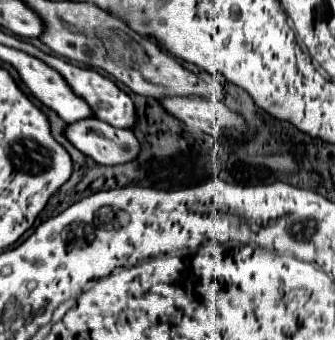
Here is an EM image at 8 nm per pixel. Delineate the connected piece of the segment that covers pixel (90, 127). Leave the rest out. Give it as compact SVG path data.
M83 119L65 129L67 139L99 165L121 165L139 155L139 141L133 129L117 129L99 119Z

